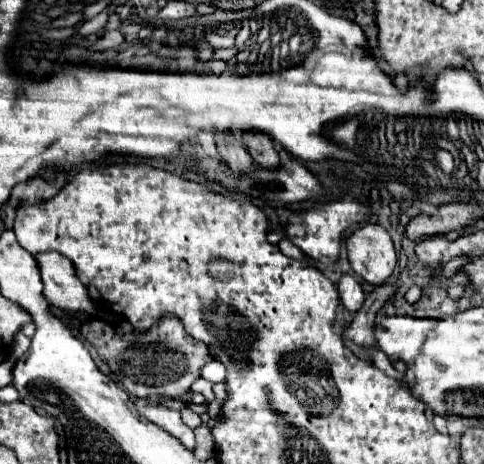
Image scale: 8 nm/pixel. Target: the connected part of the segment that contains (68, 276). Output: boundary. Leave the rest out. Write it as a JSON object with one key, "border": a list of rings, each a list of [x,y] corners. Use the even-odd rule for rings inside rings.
{"border":[[[53,250],[45,254],[35,254],[35,260],[43,278],[43,294],[53,307],[63,310],[85,310],[95,316],[95,308],[87,296],[85,286],[77,278],[73,270],[73,262],[63,254],[53,254]]]}

